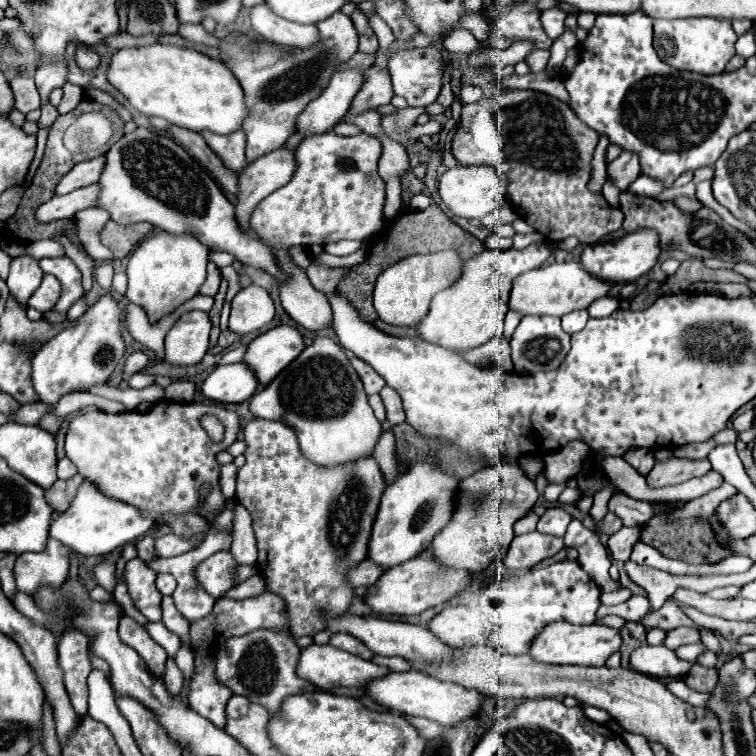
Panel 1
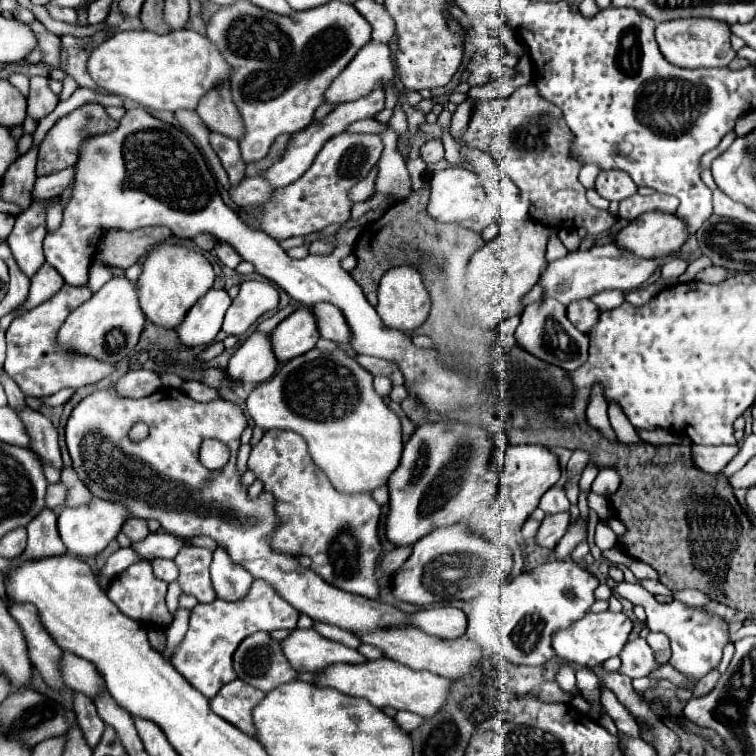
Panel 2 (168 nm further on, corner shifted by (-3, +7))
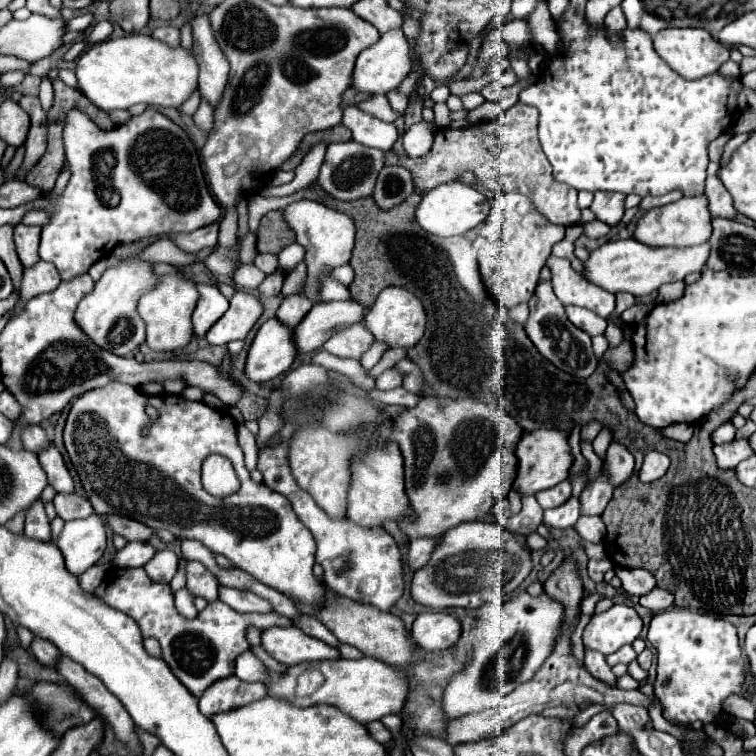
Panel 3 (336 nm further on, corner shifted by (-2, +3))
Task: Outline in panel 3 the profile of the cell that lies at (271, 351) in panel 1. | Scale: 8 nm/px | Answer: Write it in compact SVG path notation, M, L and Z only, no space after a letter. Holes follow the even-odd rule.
M330 301L318 303L310 313L294 327L294 341L300 353L310 353L320 349L338 331L360 323L368 307L360 301Z

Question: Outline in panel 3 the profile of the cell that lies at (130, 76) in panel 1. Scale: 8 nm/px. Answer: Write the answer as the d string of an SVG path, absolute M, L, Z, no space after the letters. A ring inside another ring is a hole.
M130 33L120 39L106 39L84 51L76 63L76 79L80 93L106 113L114 109L130 109L136 103L148 103L152 107L180 107L198 87L198 63L192 53L182 47L172 49L150 35Z

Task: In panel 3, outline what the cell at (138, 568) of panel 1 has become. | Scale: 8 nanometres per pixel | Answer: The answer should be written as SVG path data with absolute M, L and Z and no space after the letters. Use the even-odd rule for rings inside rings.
M142 567L138 569L108 569L104 581L94 591L106 605L128 613L142 629L142 637L158 639L162 647L162 659L168 663L178 681L194 695L200 697L210 683L220 677L230 677L234 671L234 661L240 653L250 649L246 641L246 629L250 625L258 629L268 629L274 625L290 625L290 619L280 613L238 613L230 609L220 599L208 603L194 619L182 617L174 607L174 593L168 583L154 583L146 577Z

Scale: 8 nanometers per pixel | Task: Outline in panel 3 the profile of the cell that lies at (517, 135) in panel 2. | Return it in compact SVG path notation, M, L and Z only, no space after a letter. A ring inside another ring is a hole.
M516 103L512 109L504 111L496 121L476 123L476 125L468 125L464 129L442 129L442 133L440 133L440 129L436 129L434 131L434 145L426 155L422 155L422 157L402 157L402 155L396 155L394 151L386 151L386 165L398 165L398 167L408 169L412 173L414 187L424 191L424 193L432 191L434 187L438 187L442 183L458 181L464 171L472 171L482 183L486 183L486 181L490 181L490 177L494 177L504 191L522 193L528 199L532 199L536 209L556 225L568 227L568 225L572 225L580 219L580 209L576 205L578 191L552 179L550 163L546 161L546 155L542 153L542 145L538 141L538 109L534 109L530 105Z

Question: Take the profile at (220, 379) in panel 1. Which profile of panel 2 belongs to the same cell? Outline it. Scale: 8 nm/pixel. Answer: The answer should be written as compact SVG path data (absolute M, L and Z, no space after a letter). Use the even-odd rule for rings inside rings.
M253 333L229 359L227 375L241 385L257 385L267 381L277 369L269 335Z

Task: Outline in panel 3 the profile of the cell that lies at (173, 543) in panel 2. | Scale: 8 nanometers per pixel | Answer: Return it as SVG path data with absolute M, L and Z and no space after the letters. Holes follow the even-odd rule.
M132 541L124 549L116 551L112 565L116 565L116 567L144 567L150 561L150 557L154 557L154 553L156 553L156 549L150 543Z

